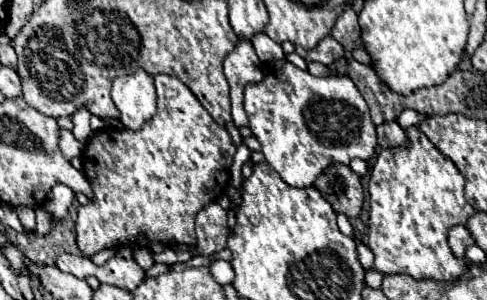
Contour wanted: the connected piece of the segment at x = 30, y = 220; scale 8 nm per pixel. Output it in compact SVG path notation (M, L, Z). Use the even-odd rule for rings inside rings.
M20 207L20 209L16 209L16 213L18 213L18 217L20 217L22 225L24 225L28 231L34 231L34 227L36 227L34 211L32 211L32 209L24 209L24 207Z

